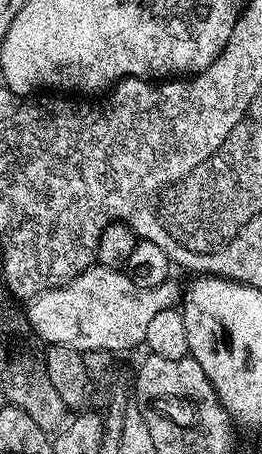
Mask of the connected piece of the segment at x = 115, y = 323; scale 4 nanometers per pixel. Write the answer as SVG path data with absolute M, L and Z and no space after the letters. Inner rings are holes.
M93 264L83 270L71 283L52 290L43 291L28 301L25 306L27 323L31 326L31 334L44 344L68 345L69 348L85 350L131 350L134 346L142 347L147 341L149 320L157 316L157 312L172 309L180 301L180 287L168 280L157 288L137 288L133 280L122 269L111 270L107 266Z

